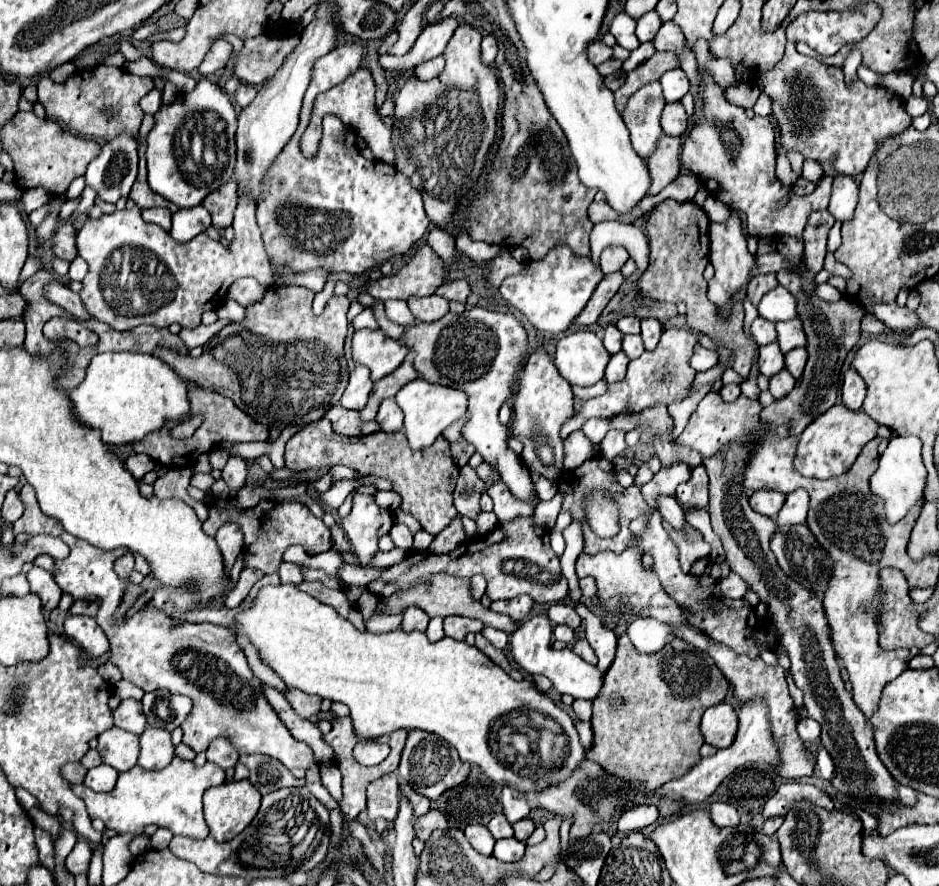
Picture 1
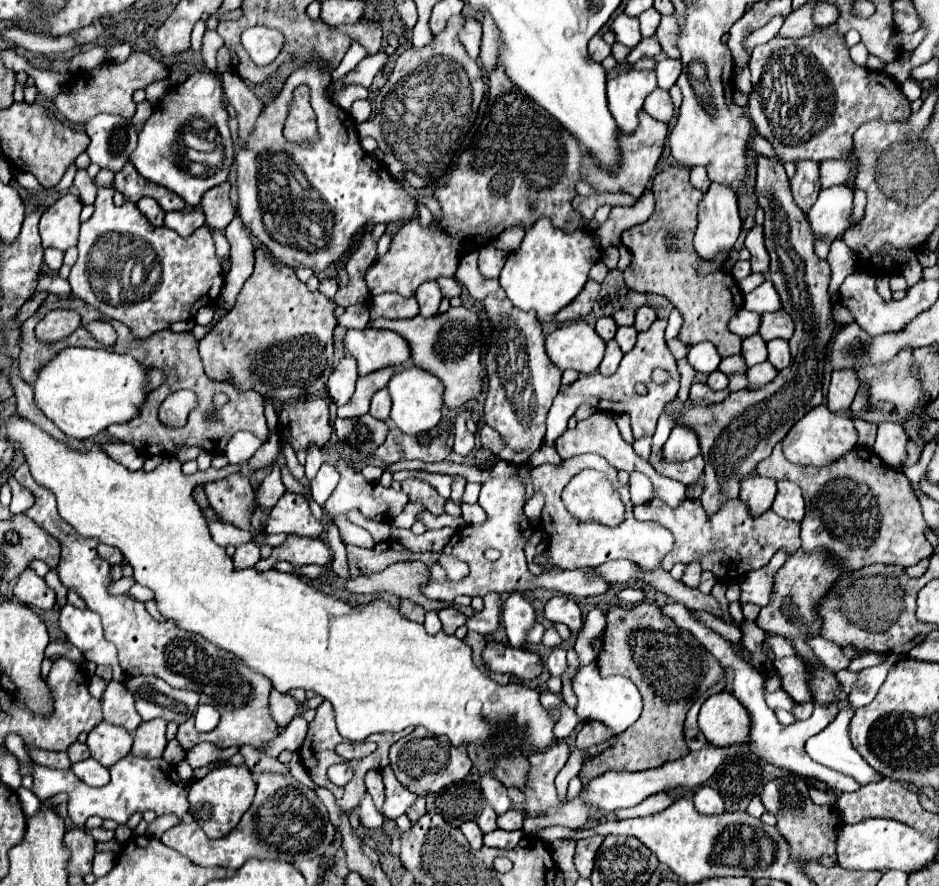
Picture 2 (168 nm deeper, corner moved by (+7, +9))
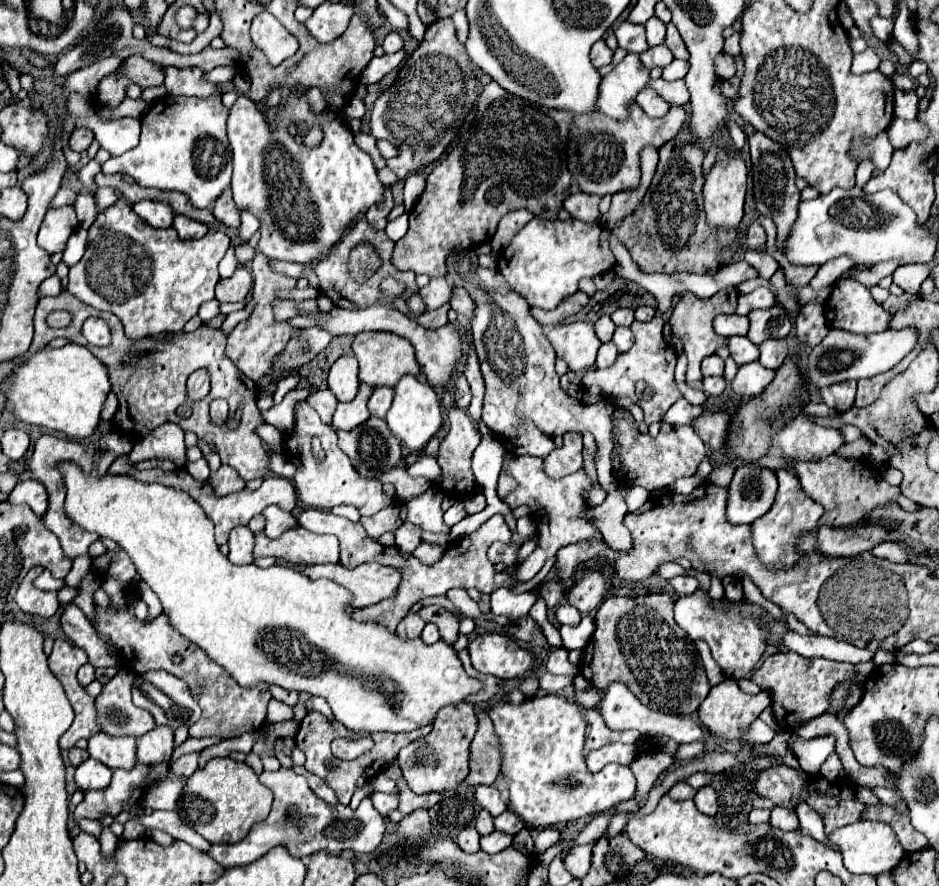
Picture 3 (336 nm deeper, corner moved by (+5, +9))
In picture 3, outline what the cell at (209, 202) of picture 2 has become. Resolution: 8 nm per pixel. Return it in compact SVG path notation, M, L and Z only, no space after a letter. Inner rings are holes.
M230 189L222 191L222 195L216 199L216 205L214 205L212 213L226 227L234 227L236 229L240 225L240 211L236 209L236 205L232 201L232 191Z

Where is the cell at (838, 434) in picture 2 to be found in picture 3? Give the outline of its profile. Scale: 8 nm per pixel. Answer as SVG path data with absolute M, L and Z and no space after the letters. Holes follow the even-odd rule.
M800 413L774 435L772 451L798 461L820 461L834 455L844 445L838 429L816 423L810 415Z

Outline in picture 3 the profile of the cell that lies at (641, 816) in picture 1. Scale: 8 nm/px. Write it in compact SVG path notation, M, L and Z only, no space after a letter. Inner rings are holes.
M676 783L676 785L668 791L668 795L670 795L670 799L674 799L674 801L684 801L684 799L692 799L692 797L696 795L696 789L692 789L692 787L686 785L686 783Z

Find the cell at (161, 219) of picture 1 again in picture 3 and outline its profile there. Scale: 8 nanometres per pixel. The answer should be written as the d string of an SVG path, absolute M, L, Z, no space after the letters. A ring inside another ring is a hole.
M140 201L132 207L140 219L144 219L152 227L170 227L172 225L172 209L160 201Z

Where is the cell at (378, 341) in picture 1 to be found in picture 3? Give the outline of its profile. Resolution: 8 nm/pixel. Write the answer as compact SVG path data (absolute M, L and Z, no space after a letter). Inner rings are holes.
M370 331L370 333L358 333L354 343L352 343L352 351L358 359L360 365L360 381L372 385L372 387L380 387L380 385L388 385L394 387L402 375L420 375L420 365L416 361L414 355L414 347L410 341L388 333L388 331Z

